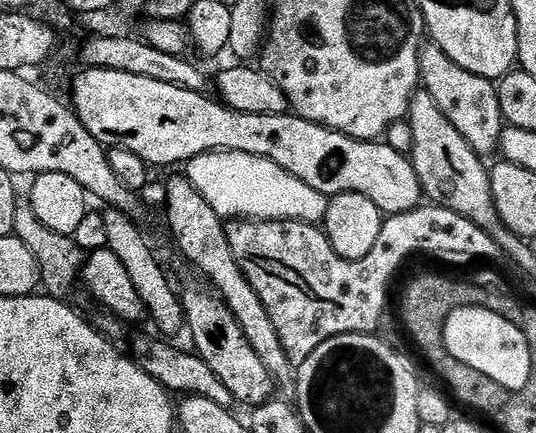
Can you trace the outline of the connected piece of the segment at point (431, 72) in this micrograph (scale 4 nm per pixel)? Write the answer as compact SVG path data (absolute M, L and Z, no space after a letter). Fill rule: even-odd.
M432 41L422 46L419 69L423 90L435 97L435 105L439 105L439 109L443 109L447 116L447 121L451 121L451 125L455 125L455 129L463 133L467 145L471 145L471 149L475 149L479 156L489 157L492 151L494 154L501 146L501 133L506 126L494 80L484 79L455 65L455 61L451 61L451 57L443 53L441 46Z

